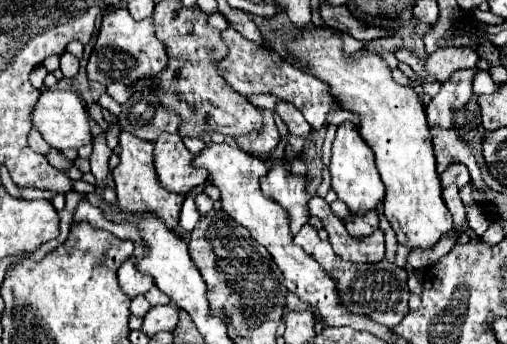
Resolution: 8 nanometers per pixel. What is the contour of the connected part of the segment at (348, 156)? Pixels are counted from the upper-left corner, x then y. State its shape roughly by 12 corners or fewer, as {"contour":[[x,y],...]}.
{"contour":[[350,122],[332,144],[332,190],[352,214],[386,196],[374,154]]}

